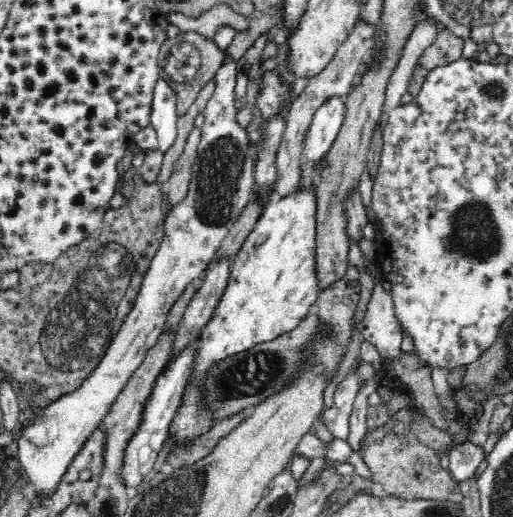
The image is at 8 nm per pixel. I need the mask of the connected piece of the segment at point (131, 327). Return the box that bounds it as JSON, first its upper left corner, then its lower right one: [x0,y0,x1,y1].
[16,26,256,493]

